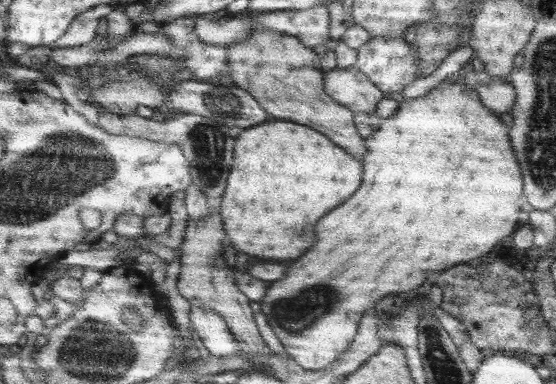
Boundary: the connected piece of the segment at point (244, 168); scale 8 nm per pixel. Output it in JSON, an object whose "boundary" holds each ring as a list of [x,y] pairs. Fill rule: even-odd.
{"boundary":[[[269,122],[245,130],[237,138],[235,166],[229,174],[225,198],[221,204],[221,216],[235,250],[263,260],[295,260],[303,256],[311,246],[297,246],[297,230],[309,228],[313,236],[315,226],[323,216],[341,206],[363,182],[363,162],[345,152],[325,134],[295,124],[295,122]]]}

